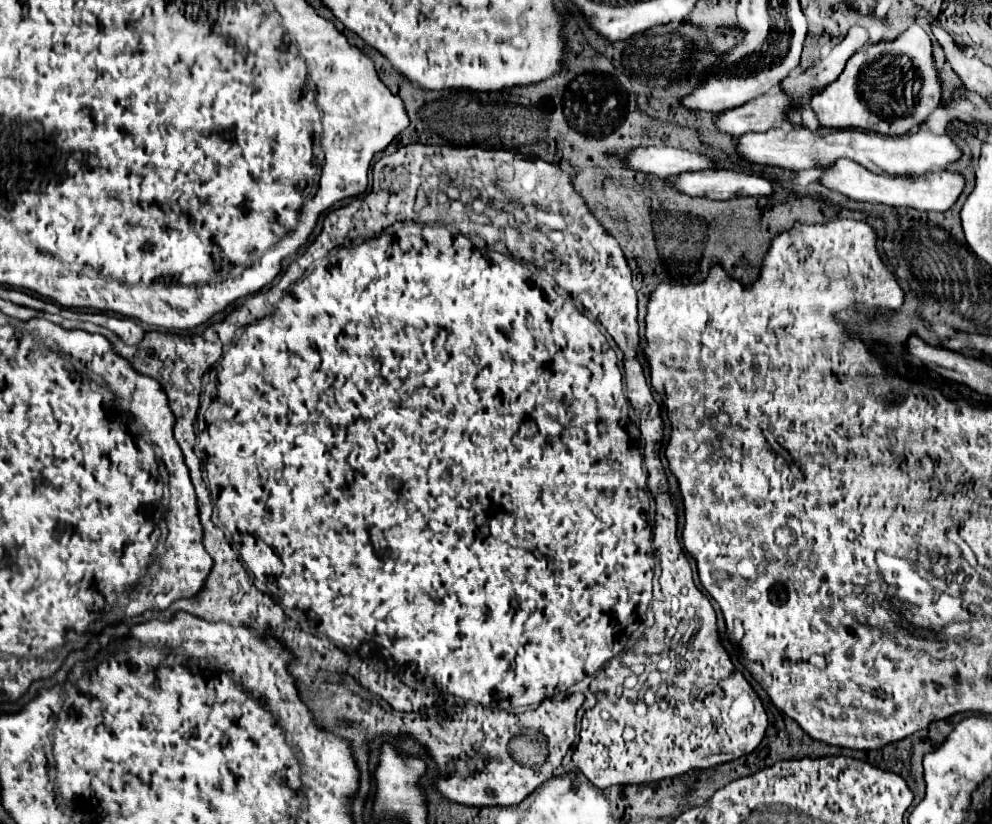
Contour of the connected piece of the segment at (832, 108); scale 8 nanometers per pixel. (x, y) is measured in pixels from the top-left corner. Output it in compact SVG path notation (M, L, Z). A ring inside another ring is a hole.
M913 24L891 42L865 44L861 50L857 50L847 60L841 76L811 98L811 108L823 128L853 128L899 136L921 124L939 106L939 102L941 86L931 58L931 40L923 28ZM883 70L901 70L901 76L895 76L893 72L885 76L887 72ZM903 70L907 70L907 76L903 76ZM865 98L875 98L875 112L869 108Z

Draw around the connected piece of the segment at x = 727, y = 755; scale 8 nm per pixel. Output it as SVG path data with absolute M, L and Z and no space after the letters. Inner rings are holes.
M705 608L705 614L701 614L699 618L701 626L693 634L693 648L689 648L689 656L685 656L687 666L695 666L691 684L691 688L697 688L695 694L691 694L691 688L683 688L675 696L667 698L665 704L653 704L643 718L635 716L635 704L627 698L623 698L621 704L607 704L605 710L611 714L609 722L599 720L599 708L595 708L595 719L594 713L584 713L579 744L586 746L575 746L572 764L597 788L681 778L691 770L711 768L751 754L763 740L769 720L761 698L755 694L751 684L731 662L727 650L721 646L715 614L707 612ZM741 692L751 694L755 712L747 718L741 718L741 722L731 722L727 712Z

